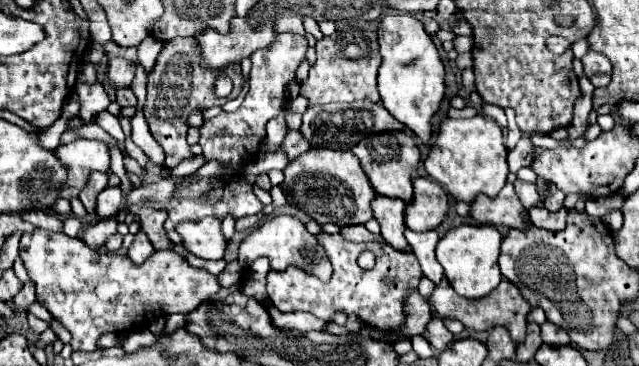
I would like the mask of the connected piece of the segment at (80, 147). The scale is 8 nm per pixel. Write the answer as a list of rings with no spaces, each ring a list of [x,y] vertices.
[[[75,140],[67,146],[57,146],[55,156],[61,160],[63,168],[67,170],[67,180],[59,186],[61,198],[79,196],[81,186],[85,186],[85,178],[89,172],[107,172],[109,170],[109,150],[105,142],[99,140]]]

